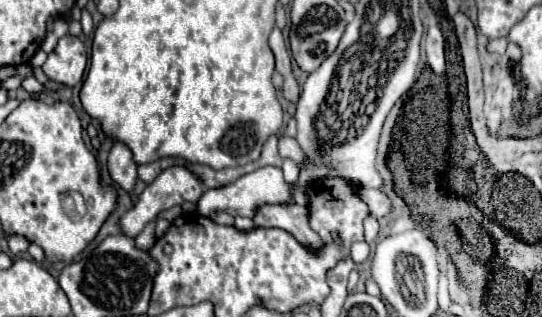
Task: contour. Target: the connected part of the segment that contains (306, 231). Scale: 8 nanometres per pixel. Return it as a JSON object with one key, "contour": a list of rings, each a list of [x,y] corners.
{"contour":[[[295,202],[291,204],[277,204],[277,206],[263,206],[257,216],[253,218],[255,226],[259,228],[279,228],[289,232],[299,244],[309,250],[321,250],[323,240],[317,232],[309,226],[309,210]]]}

